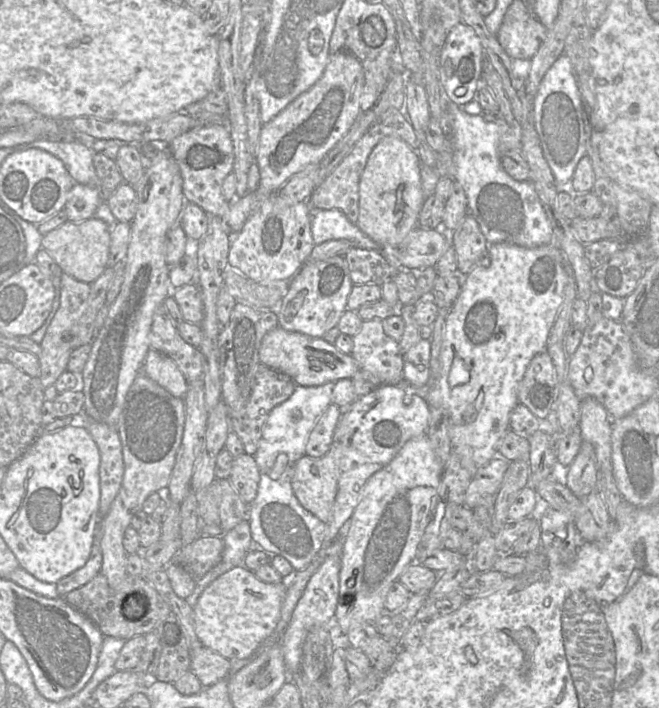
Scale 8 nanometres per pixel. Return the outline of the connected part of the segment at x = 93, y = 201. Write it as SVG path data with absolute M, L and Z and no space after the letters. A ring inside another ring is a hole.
M75 183L64 210L70 222L83 222L94 216L102 201L97 187Z

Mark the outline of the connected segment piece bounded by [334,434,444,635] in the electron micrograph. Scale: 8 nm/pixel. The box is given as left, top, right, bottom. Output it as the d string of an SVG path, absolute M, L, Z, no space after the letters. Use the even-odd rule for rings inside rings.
M425 434L407 441L386 466L366 481L342 543L339 595L334 619L344 635L352 625L372 623L382 613L389 612L384 605L386 595L392 583L398 581L404 570L417 560L417 550L431 518L443 471Z

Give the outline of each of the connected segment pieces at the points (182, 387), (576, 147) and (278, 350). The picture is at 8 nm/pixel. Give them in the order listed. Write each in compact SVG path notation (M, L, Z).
M150 349L143 365L143 371L173 396L182 399L186 396L188 382L177 364L168 356Z
M562 54L544 75L533 98L535 127L543 153L557 183L571 180L581 158L587 155L583 106L579 85L568 56Z
M280 326L269 331L259 349L260 362L267 367L288 375L296 385L321 386L340 379L351 379L359 371L359 365L348 354L342 353L324 338L314 338L299 332L290 332Z

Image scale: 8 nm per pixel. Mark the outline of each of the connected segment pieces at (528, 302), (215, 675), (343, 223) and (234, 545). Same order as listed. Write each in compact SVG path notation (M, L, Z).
M487 243L487 258L484 264L477 266L466 276L461 275L463 283L459 295L451 307L446 318L444 338L440 352L439 376L435 381L428 381L423 387L416 388L403 381L400 384L405 390L423 398L429 407L434 407L448 418L448 432L451 449L459 457L461 465L470 473L471 478L476 471L497 456L497 444L509 428L509 416L513 408L519 403L517 390L520 381L532 358L540 352L547 351L547 339L554 324L555 318L564 300L564 288L566 285L566 271L561 251L555 245L544 245L535 248L525 248L510 243Z
M204 646L190 649L190 660L190 671L203 688L217 683L230 673L229 660Z
M310 207L311 233L315 245L329 240L347 239L354 247L380 251L381 246L352 224L339 209L313 209Z
M248 513L247 518L233 529L225 532L222 539L224 547L220 561L204 577L196 580L193 593L185 599L191 607L195 606L198 598L211 582L232 568L243 566L246 554L251 550L257 550L257 545L251 536Z

